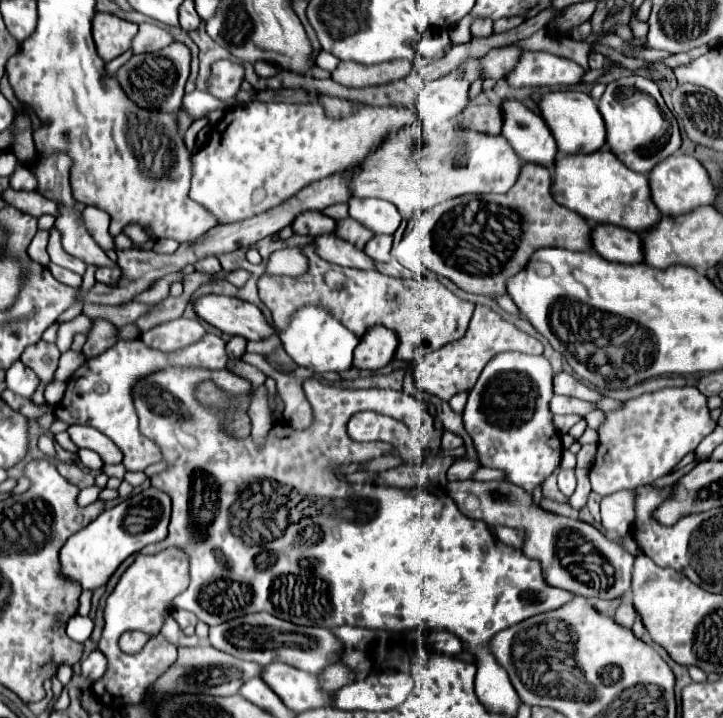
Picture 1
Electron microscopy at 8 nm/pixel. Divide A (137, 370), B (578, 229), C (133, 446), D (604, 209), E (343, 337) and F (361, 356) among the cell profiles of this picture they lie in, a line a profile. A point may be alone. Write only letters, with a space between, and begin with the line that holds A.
A C
B
D
E
F

